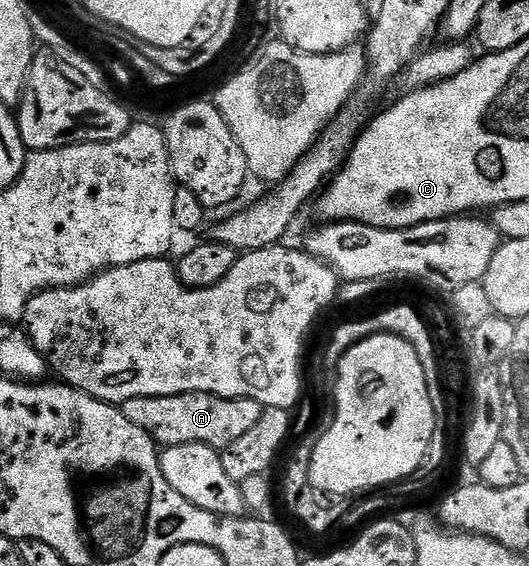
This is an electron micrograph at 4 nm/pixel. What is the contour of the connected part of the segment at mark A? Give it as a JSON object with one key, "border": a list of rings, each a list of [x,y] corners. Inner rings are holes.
{"border":[[[175,394],[174,396],[138,396],[122,403],[122,409],[126,420],[130,420],[130,424],[142,428],[142,432],[146,432],[146,436],[150,436],[156,441],[157,447],[206,444],[210,448],[222,451],[230,444],[234,444],[234,440],[241,438],[244,433],[250,432],[250,428],[254,428],[254,424],[258,424],[258,420],[262,420],[266,407],[258,404],[258,400],[249,398],[223,398],[213,394]]]}

